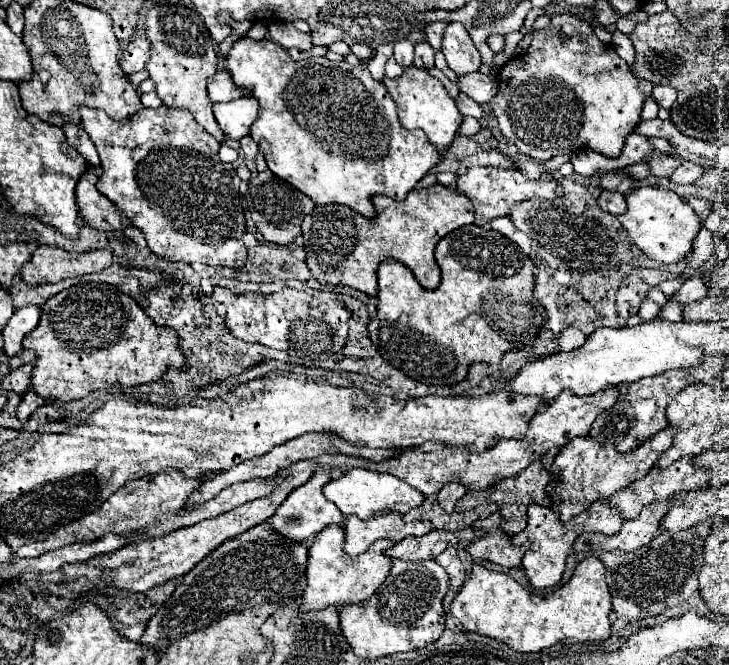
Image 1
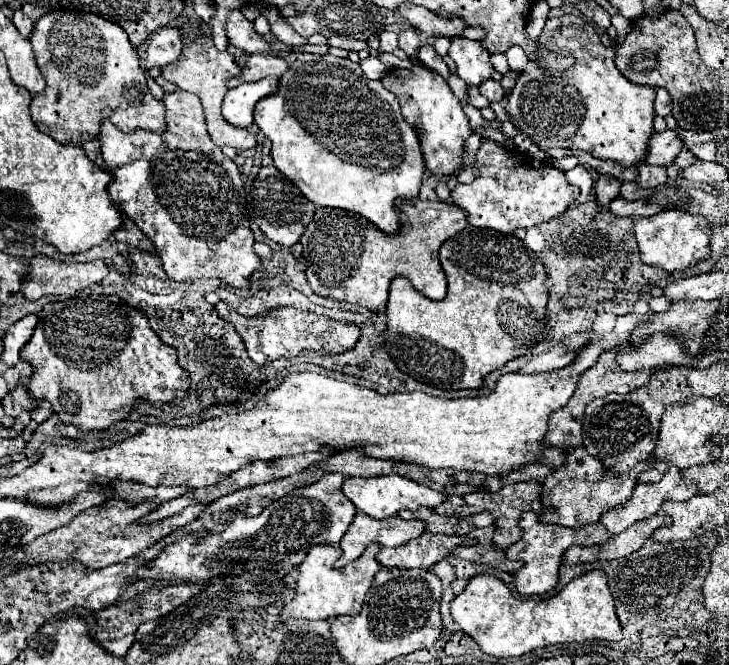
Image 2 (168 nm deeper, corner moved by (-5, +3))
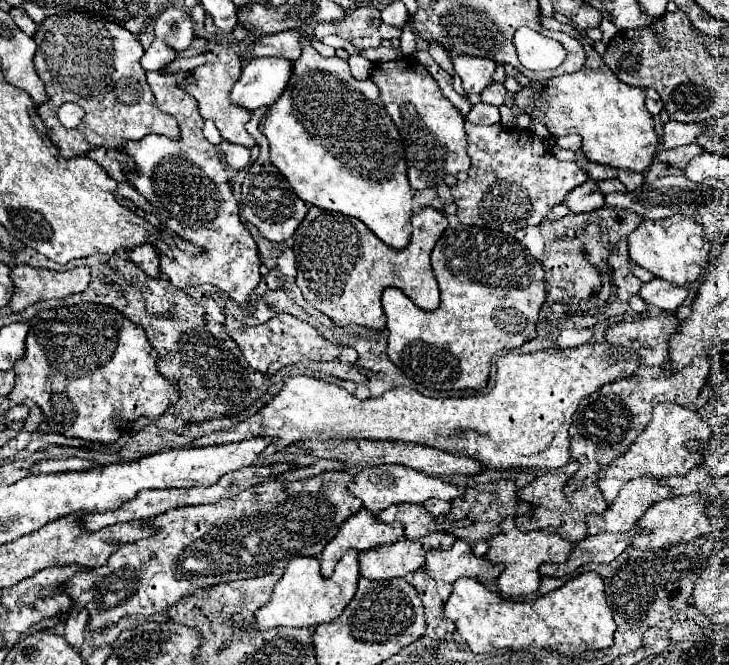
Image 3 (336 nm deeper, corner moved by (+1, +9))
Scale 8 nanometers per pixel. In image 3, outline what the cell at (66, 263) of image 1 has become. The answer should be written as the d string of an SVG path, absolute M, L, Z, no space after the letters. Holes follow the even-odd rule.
M15 265L11 279L15 293L9 307L11 311L21 311L29 307L29 303L37 303L41 299L59 299L85 291L91 281L91 269L75 267L71 271L49 271L31 265Z

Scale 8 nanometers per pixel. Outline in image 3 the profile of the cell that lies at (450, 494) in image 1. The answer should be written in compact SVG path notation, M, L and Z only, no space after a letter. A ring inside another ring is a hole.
M429 499L423 503L425 509L431 513L431 515L441 515L441 513L449 513L451 509L451 503L449 501L439 501L439 499Z

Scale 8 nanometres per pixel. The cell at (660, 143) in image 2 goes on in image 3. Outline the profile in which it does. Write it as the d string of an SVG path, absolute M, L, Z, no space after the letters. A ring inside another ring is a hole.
M669 121L663 127L661 149L675 149L675 147L693 143L695 137L701 135L703 127L705 127L705 123L677 123L677 121Z

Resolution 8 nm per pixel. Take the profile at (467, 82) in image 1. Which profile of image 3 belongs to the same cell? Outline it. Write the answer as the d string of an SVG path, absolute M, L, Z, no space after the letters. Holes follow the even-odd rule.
M493 81L493 83L489 83L489 85L483 89L483 93L481 93L481 101L499 107L499 105L503 105L505 95L507 95L505 87L503 87L501 83L495 83L495 81Z

